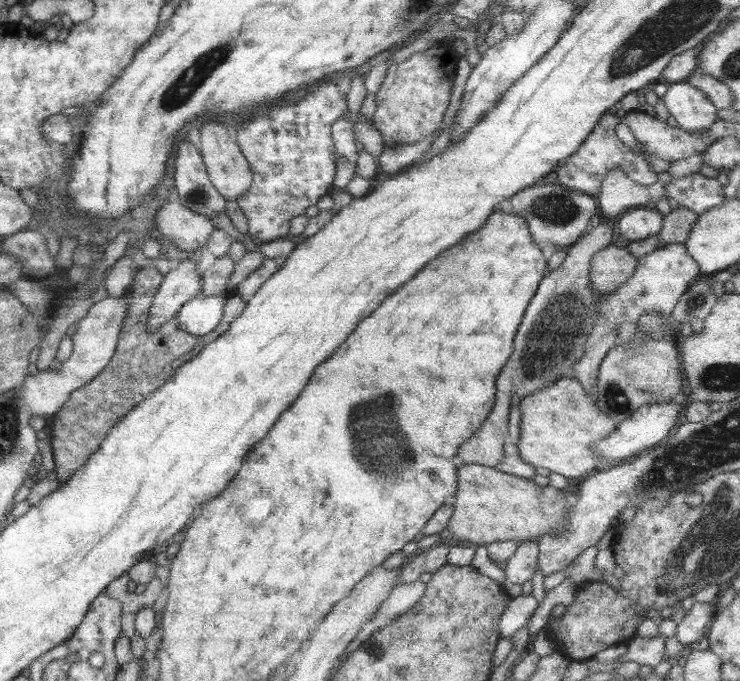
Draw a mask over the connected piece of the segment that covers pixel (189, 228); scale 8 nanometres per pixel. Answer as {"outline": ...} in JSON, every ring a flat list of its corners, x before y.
{"outline":[[168,201,156,211,156,226,181,250,200,250,215,230,208,216,196,213,179,201]]}

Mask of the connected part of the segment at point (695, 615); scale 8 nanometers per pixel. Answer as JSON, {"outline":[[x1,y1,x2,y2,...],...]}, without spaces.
{"outline":[[696,602,690,611,682,618,682,622,677,625,676,637,680,644,689,648,695,647,709,630,713,616,718,611,716,603]]}

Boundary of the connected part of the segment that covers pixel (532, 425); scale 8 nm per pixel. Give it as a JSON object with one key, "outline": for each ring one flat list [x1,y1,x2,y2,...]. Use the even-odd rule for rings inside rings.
{"outline":[[560,377,554,383,548,383,548,385,522,397,519,409,521,412,520,439,516,442,516,446,518,446,518,456,524,462,534,467,548,468,566,478,584,476,584,474,588,475,590,472,598,470,600,462,598,462,596,452,592,454,592,443,612,435,617,423,600,410,596,400,586,394,584,386,578,380]]}

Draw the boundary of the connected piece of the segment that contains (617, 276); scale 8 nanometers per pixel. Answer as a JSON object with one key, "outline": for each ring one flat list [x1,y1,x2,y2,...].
{"outline":[[613,243,605,246,592,256,590,261,590,282,597,294,616,291,620,285,632,277,637,258,626,248]]}

